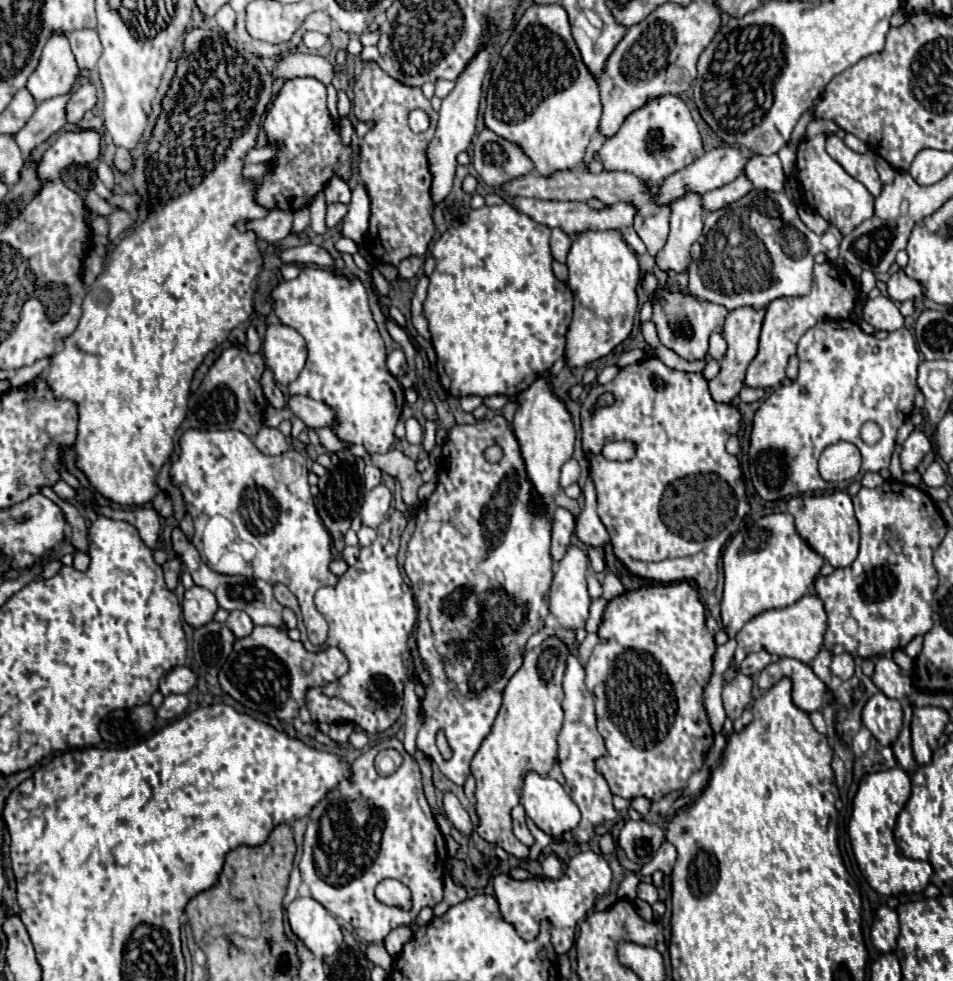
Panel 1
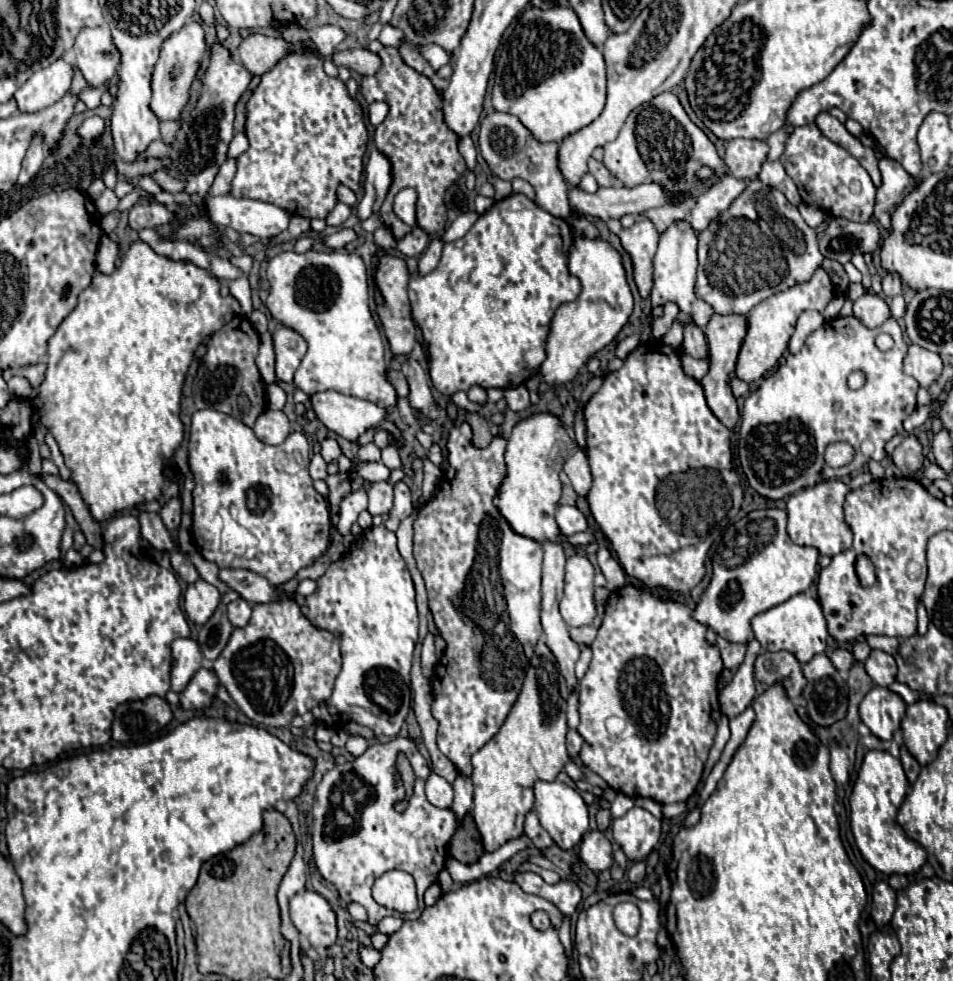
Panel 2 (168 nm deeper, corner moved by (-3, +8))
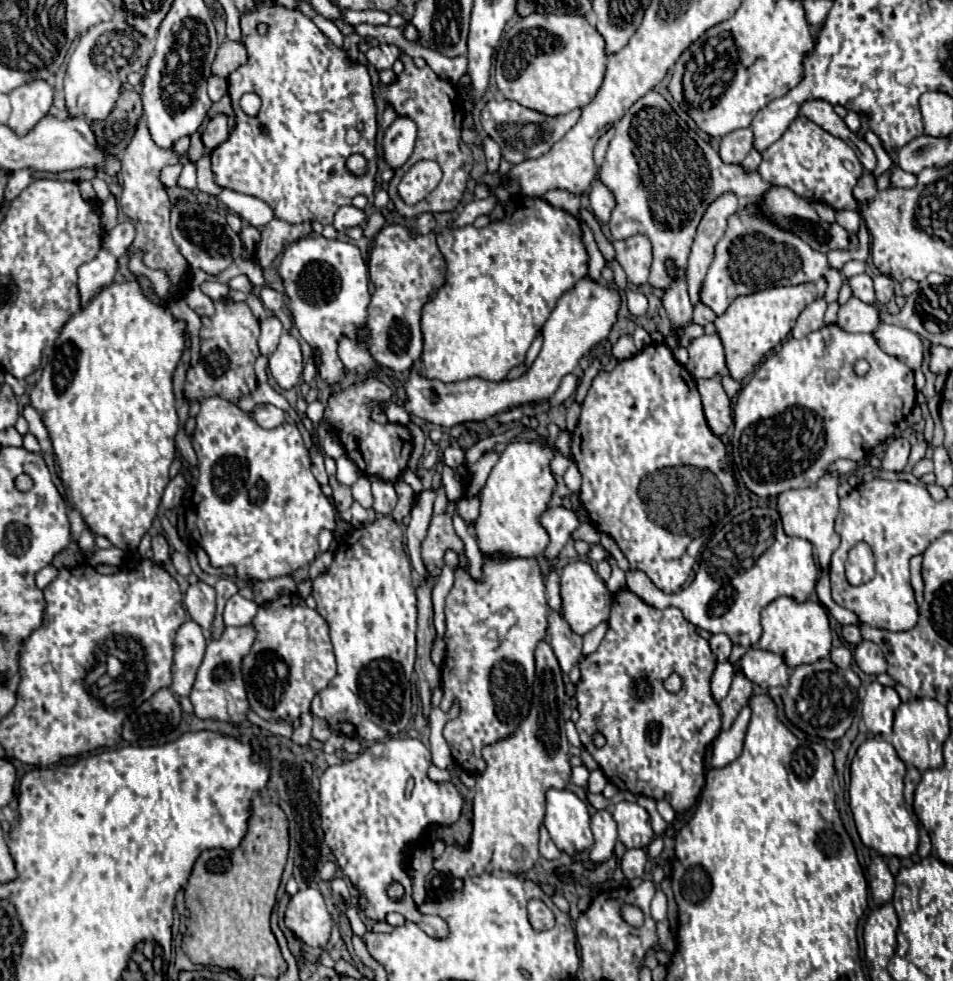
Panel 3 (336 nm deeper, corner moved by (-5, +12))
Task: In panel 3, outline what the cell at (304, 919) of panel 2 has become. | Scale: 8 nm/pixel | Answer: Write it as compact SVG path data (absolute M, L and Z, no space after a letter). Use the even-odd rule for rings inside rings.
M305 889L291 897L285 911L285 925L309 947L325 947L333 919L317 889Z

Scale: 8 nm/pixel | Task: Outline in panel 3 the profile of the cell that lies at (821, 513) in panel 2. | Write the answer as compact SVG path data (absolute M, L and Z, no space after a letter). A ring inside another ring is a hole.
M866 457L859 462L839 459L839 461L833 463L833 473L827 473L825 477L821 477L813 487L807 487L807 489L789 489L785 493L779 493L779 497L777 497L777 511L781 513L781 521L783 521L785 533L791 535L791 537L807 539L813 545L813 549L815 549L815 555L819 559L821 569L829 567L829 557L831 557L831 553L839 545L839 535L833 529L835 517L839 513L839 497L837 497L839 477L845 475L845 473L851 473L857 468L863 468L867 464L868 460Z

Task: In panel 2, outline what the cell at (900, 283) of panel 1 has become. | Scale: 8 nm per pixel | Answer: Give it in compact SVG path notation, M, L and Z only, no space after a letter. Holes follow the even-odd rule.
M887 273L883 277L883 293L887 297L893 297L893 295L901 293L901 277L897 273Z

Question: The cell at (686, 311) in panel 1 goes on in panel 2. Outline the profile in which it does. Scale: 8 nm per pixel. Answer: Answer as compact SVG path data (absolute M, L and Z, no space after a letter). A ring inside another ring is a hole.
M695 323L685 325L685 331L683 331L683 349L691 357L707 357L707 353L709 353L709 349L707 349L707 337L705 337L705 333Z

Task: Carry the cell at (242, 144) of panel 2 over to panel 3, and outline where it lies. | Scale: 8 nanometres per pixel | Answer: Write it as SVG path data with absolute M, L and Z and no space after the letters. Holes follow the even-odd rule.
M203 155L197 161L197 187L199 191L207 193L207 195L217 195L223 189L213 181L213 171L211 171L211 159L209 155Z

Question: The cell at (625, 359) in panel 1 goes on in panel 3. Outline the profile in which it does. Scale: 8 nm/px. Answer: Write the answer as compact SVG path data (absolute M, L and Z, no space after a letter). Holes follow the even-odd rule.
M745 205L729 219L727 233L715 247L715 259L703 281L701 301L709 305L715 315L723 315L731 301L739 295L751 295L777 285L815 283L825 277L829 271L827 267L829 263L825 253L813 251L799 237L775 227L767 217L759 215L755 207Z

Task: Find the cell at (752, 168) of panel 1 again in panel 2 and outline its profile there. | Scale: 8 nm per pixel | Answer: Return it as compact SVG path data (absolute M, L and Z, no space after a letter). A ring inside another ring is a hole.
M731 139L723 157L731 175L739 179L757 179L759 169L767 161L769 145L757 139Z

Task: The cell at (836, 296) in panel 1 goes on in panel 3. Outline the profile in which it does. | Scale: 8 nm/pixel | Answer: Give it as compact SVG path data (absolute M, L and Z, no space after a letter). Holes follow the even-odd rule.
M803 283L803 285L791 285L791 287L771 287L757 293L751 293L749 297L737 297L729 309L713 321L723 347L725 347L725 359L729 375L737 381L745 379L753 367L763 359L765 353L769 353L781 339L785 339L799 313L817 299L815 285Z

